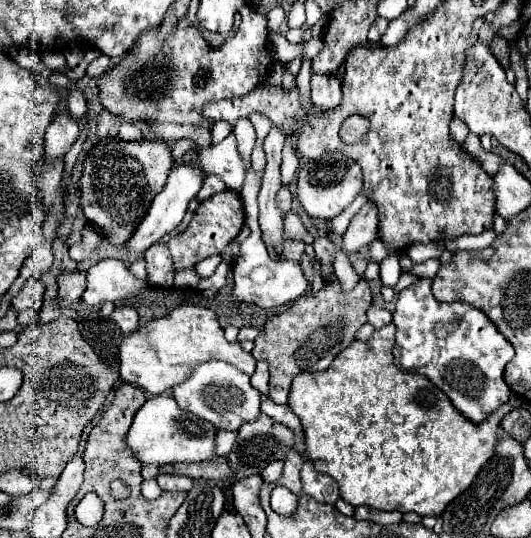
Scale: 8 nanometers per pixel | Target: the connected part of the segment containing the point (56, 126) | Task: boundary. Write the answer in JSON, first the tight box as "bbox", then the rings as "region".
{"bbox":[45,112,77,156],"region":[[[61,112],[53,118],[45,134],[45,154],[47,156],[65,156],[71,144],[77,140],[77,122],[69,112]]]}

